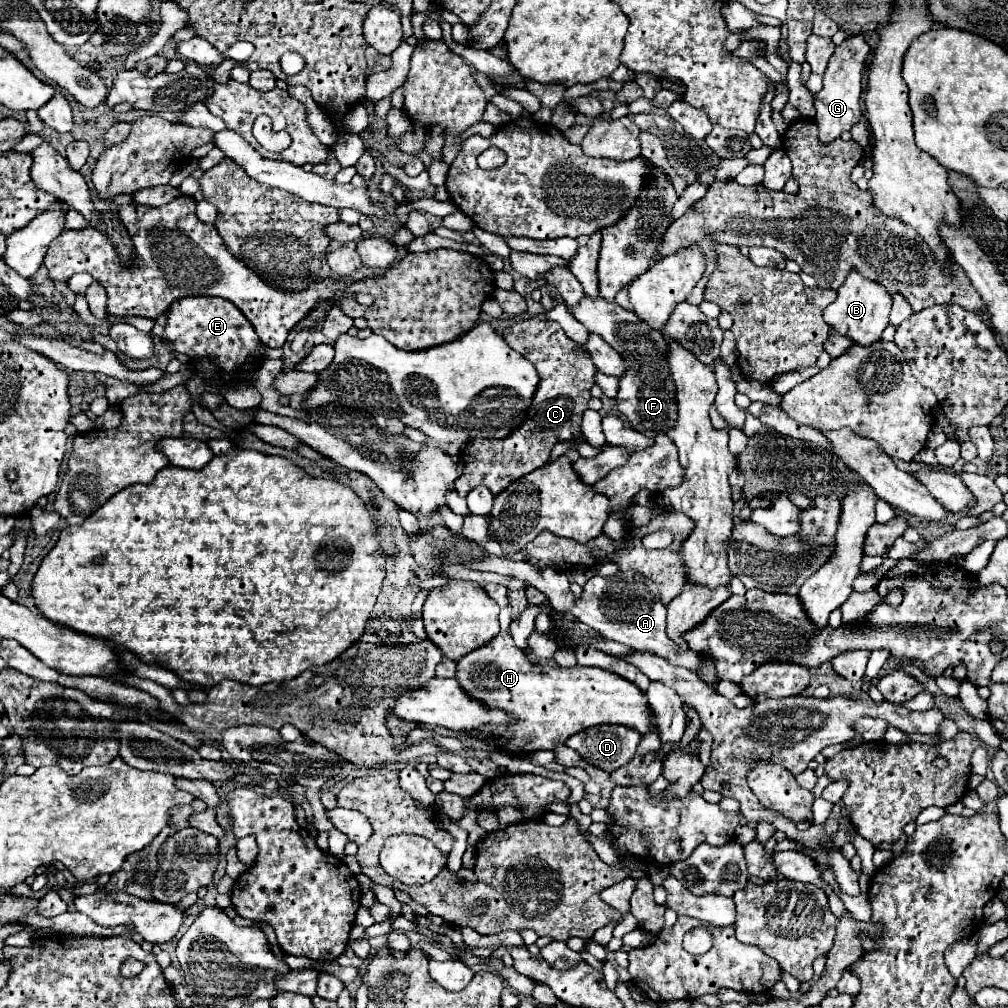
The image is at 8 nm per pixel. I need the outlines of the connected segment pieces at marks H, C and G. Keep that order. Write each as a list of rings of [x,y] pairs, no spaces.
[[[500,631],[494,641],[464,655],[458,661],[456,679],[470,697],[488,707],[504,709],[514,719],[514,723],[502,725],[502,731],[498,731],[498,725],[484,725],[478,733],[470,735],[516,757],[526,757],[540,749],[554,751],[556,743],[564,743],[574,733],[592,725],[620,723],[644,735],[652,721],[646,695],[630,681],[594,667],[564,669],[534,665],[524,657],[524,651],[514,645],[510,631]]]
[[[544,315],[530,321],[514,323],[504,333],[504,341],[536,365],[540,373],[540,387],[532,399],[530,417],[510,437],[502,441],[474,439],[466,443],[462,451],[464,473],[456,481],[456,491],[460,497],[466,497],[478,485],[486,485],[492,495],[498,495],[510,485],[512,479],[516,481],[526,473],[546,465],[550,451],[556,443],[580,437],[582,413],[588,409],[590,387],[594,385],[596,367],[586,353],[576,351],[578,343],[568,339],[558,323],[548,321]]]
[[[862,35],[848,37],[842,45],[836,47],[834,55],[830,57],[828,69],[824,73],[824,87],[816,93],[816,125],[818,125],[818,141],[830,143],[842,135],[842,131],[850,131],[850,127],[860,117],[860,79],[866,67],[866,57],[870,55],[870,47],[862,41]]]

